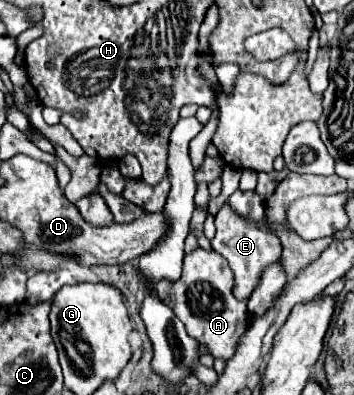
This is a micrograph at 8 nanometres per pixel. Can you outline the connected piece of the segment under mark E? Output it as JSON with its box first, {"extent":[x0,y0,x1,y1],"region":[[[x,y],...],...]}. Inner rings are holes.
{"extent":[211,206,283,300],"region":[[[225,206],[217,212],[215,226],[217,226],[217,234],[211,240],[211,246],[213,246],[215,252],[219,252],[223,258],[227,258],[229,266],[235,272],[233,296],[237,300],[249,300],[253,290],[259,286],[265,268],[281,258],[281,250],[283,250],[281,240],[277,236],[273,236],[273,234],[267,234],[267,232],[259,230],[255,224],[245,222],[243,218],[235,216],[231,212],[231,208],[225,208]]]}

